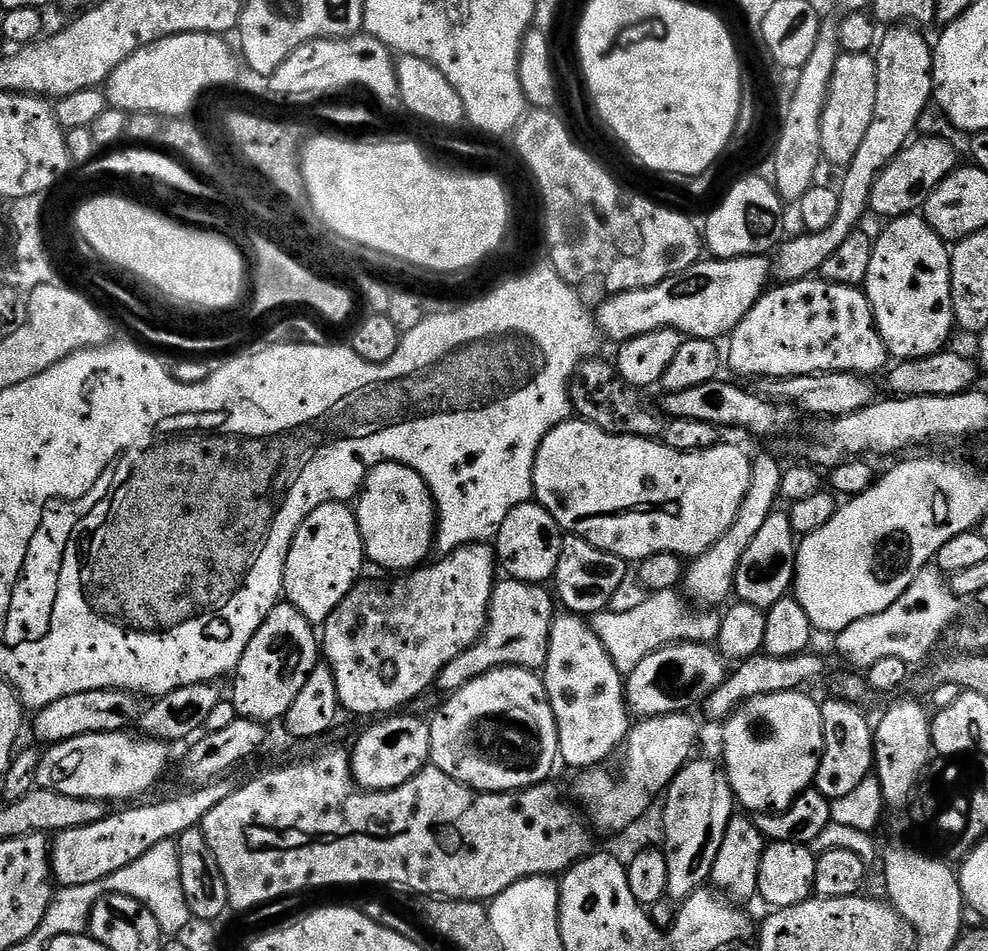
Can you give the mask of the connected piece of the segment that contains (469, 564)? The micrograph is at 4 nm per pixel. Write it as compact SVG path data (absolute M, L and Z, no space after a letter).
M488 542L466 544L447 553L437 564L431 564L392 578L389 584L361 579L323 624L322 656L332 668L340 707L345 713L376 718L403 709L400 708L403 704L422 695L428 687L431 689L442 666L475 644L484 632L488 625L488 603L498 583L498 561L493 545Z

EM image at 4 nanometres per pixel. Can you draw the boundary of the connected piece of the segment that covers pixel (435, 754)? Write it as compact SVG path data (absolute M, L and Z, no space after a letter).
M505 666L495 668L462 686L447 697L448 700L436 712L436 717L431 717L430 723L430 746L432 747L431 763L438 770L450 774L458 782L462 782L468 788L473 788L475 792L518 792L526 788L533 788L536 784L543 784L549 779L552 767L560 760L560 747L558 746L558 726L554 718L554 710L550 706L550 698L546 694L546 686L543 679L533 669L518 668L515 666Z

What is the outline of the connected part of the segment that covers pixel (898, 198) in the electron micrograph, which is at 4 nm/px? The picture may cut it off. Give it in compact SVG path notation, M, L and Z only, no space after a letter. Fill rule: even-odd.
M922 136L908 143L878 174L874 190L870 190L868 203L873 213L877 212L880 216L888 216L887 218L913 215L917 210L923 209L929 194L956 171L958 161L955 146L940 136Z

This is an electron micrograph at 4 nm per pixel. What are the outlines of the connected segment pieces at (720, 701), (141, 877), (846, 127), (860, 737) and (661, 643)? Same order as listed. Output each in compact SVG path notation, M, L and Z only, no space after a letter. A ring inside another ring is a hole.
M805 650L797 653L796 656L769 656L767 654L757 654L741 660L729 671L728 677L724 679L724 684L718 686L708 695L708 699L703 701L702 708L708 711L708 716L717 722L723 722L732 715L733 710L754 696L762 694L774 694L778 692L790 692L803 689L804 684L816 679L824 672L824 660L820 656L815 656L812 650Z
M162 840L154 845L142 858L130 862L118 874L119 887L132 896L137 896L149 908L158 922L161 933L179 934L193 919L188 908L186 894L182 890L180 877L180 849L172 840Z
M844 52L834 66L828 97L820 119L820 150L825 161L846 166L858 154L870 121L874 118L874 98L878 98L878 70L875 55L866 52Z
M831 698L820 704L824 723L824 752L820 755L818 774L814 781L815 791L827 800L846 798L867 778L874 768L874 728L864 717L864 708L849 700Z
M676 590L654 592L645 595L645 600L638 601L633 608L624 608L621 612L605 610L591 617L594 634L598 634L602 646L606 646L606 654L610 654L614 666L618 666L621 674L632 672L634 666L646 658L646 654L664 648L667 644L675 644L678 640L712 644L719 637L721 613L701 610L689 603L683 595L680 597L680 594Z

